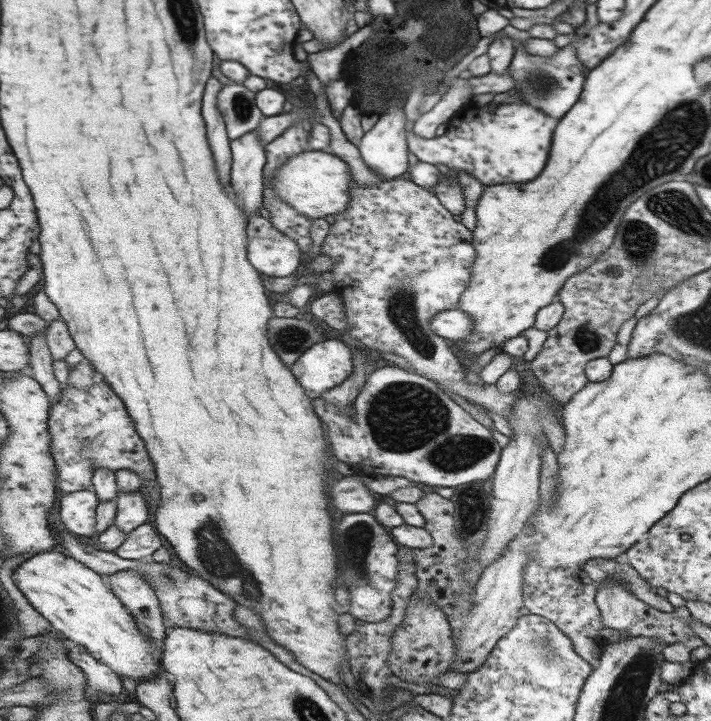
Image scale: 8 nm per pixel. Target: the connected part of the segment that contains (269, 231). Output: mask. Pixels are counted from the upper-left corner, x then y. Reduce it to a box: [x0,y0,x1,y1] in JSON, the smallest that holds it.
[248,214,300,276]

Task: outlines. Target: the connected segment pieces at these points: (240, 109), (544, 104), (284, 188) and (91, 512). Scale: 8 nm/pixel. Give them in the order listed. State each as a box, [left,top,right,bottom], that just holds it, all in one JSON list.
[[220,82,266,140],[508,44,588,118],[270,150,354,219],[61,489,101,540]]

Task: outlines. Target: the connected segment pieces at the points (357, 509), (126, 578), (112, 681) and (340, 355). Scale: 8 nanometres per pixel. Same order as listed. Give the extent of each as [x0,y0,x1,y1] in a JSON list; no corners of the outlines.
[[334,476,378,513],[108,569,169,642],[70,645,124,699],[289,340,354,399]]

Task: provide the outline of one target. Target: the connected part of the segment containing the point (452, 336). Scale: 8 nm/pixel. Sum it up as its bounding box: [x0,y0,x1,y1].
[429,310,474,346]

